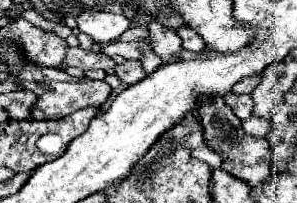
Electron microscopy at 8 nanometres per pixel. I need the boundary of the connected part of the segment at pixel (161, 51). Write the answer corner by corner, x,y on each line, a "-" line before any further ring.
149,21
149,31
151,31
153,51
163,59
163,63
175,61
173,55
181,51
181,37
177,35
177,31
165,27
159,21

